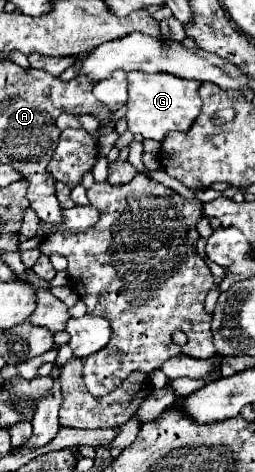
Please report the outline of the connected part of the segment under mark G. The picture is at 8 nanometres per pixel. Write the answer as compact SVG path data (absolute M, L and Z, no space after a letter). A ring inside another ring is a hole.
M130 71L128 73L128 131L140 133L144 139L166 139L172 131L188 131L202 109L202 99L198 95L202 83L186 81L168 73L142 73Z

